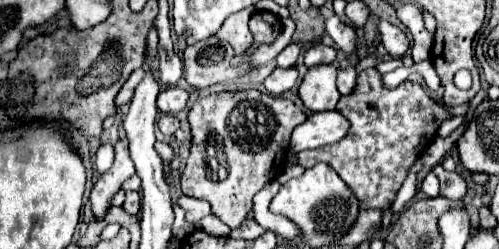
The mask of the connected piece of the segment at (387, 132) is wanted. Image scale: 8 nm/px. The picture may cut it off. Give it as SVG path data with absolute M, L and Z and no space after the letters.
M375 68L361 70L357 82L355 94L343 96L337 102L337 112L351 122L347 136L327 148L299 152L297 162L303 168L327 162L357 196L359 208L387 208L393 204L413 162L429 146L431 138L437 136L441 122L451 118L451 114L415 82L407 80L387 90Z

